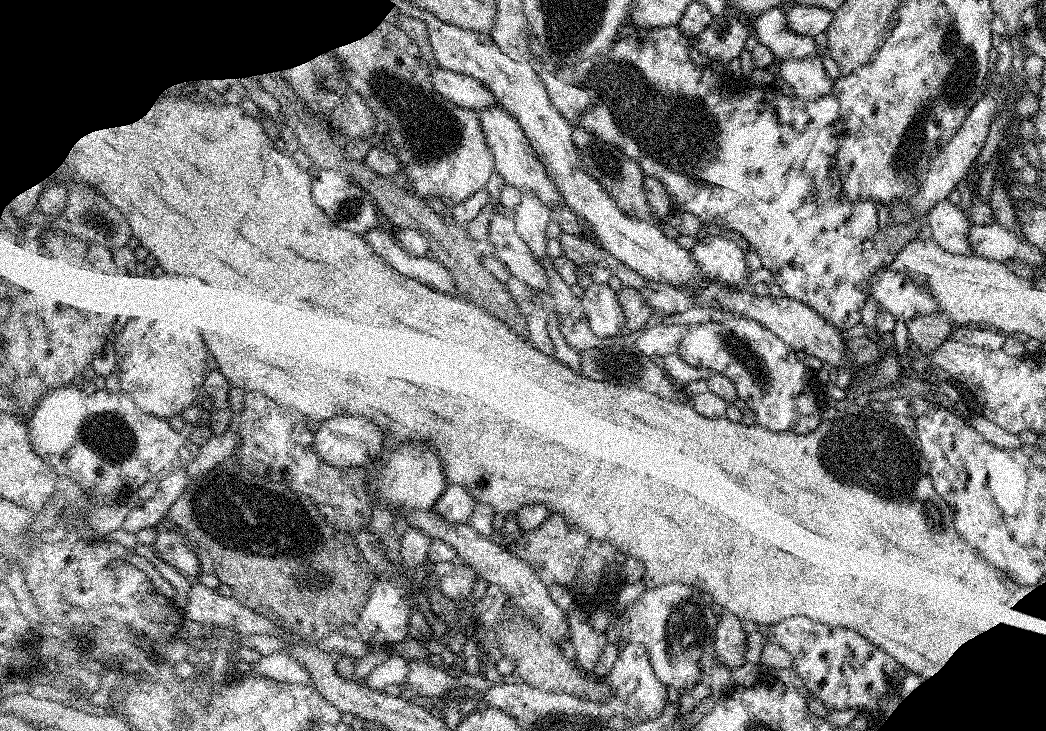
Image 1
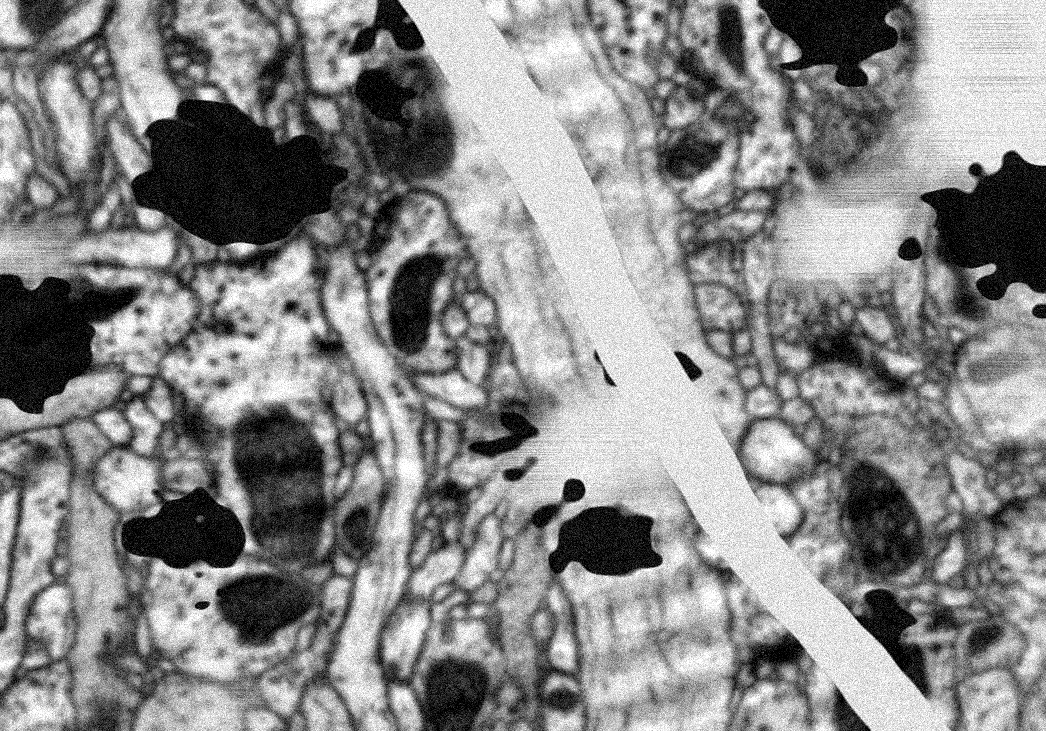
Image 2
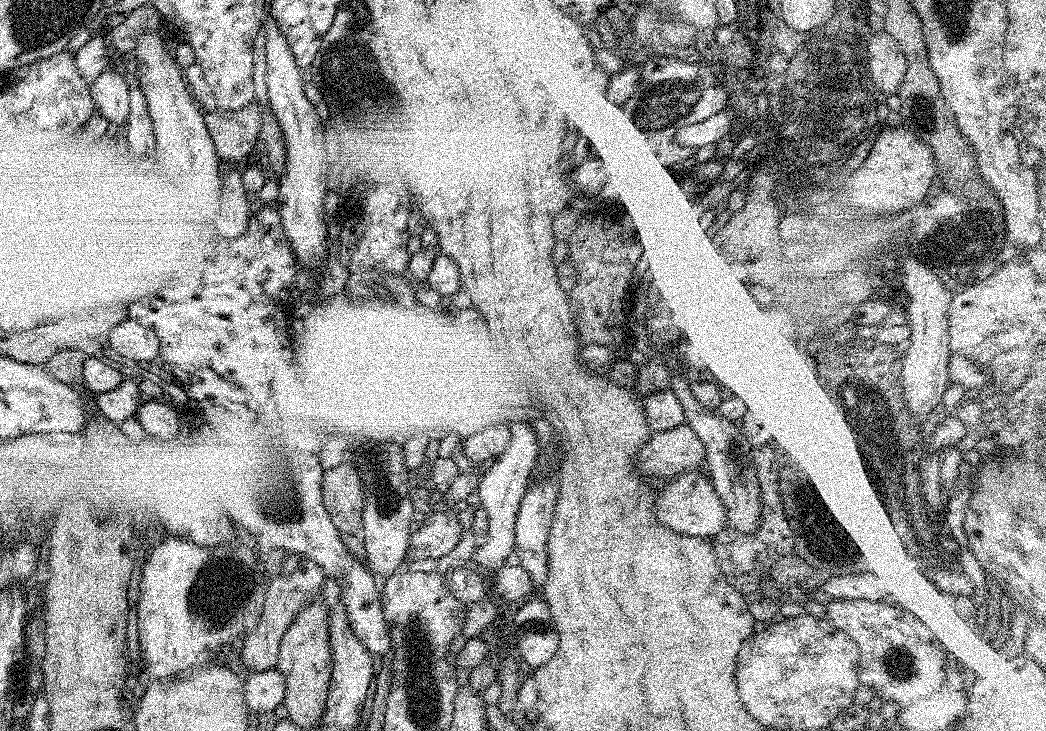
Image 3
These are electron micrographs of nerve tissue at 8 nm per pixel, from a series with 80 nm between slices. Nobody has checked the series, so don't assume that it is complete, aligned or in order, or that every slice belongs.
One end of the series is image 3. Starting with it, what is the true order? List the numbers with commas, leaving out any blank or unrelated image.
3, 1, 2

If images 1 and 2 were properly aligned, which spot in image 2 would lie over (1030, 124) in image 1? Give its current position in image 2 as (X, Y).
(33, 203)

